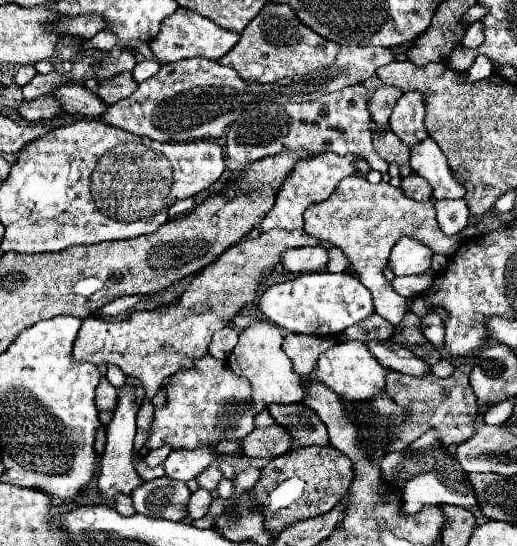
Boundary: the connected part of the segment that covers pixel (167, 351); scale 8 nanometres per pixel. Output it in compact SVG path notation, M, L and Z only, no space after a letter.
M270 230L254 240L242 240L228 248L216 262L194 276L178 300L166 306L130 312L128 318L120 322L102 320L96 316L88 316L82 322L72 352L78 362L114 364L124 374L142 378L146 398L136 417L135 452L140 451L146 443L155 411L151 403L152 396L158 392L158 386L164 384L164 378L176 374L178 370L192 368L196 360L208 354L212 334L224 328L226 320L232 320L242 308L256 302L258 290L262 288L262 278L272 274L274 266L280 262L280 256L286 250L320 244L322 240L312 238L304 230Z

